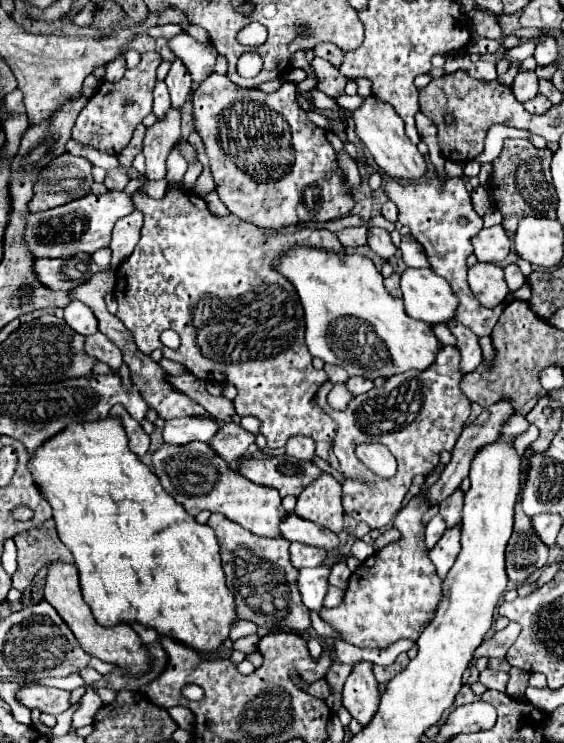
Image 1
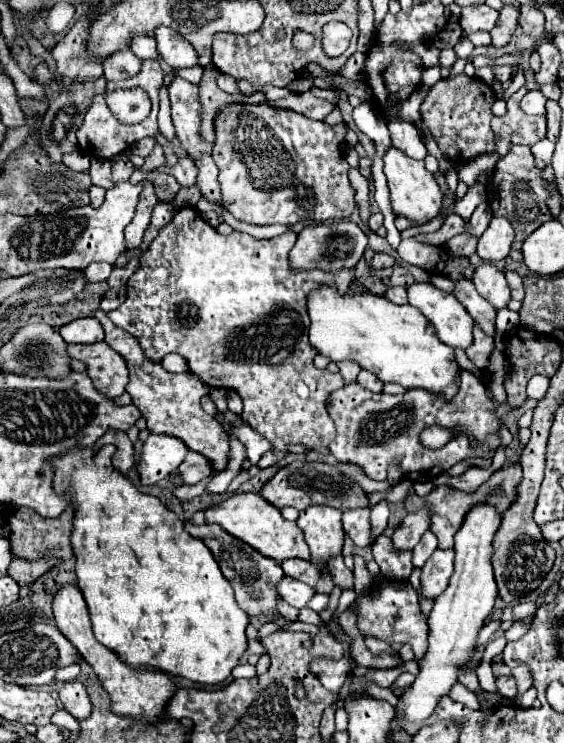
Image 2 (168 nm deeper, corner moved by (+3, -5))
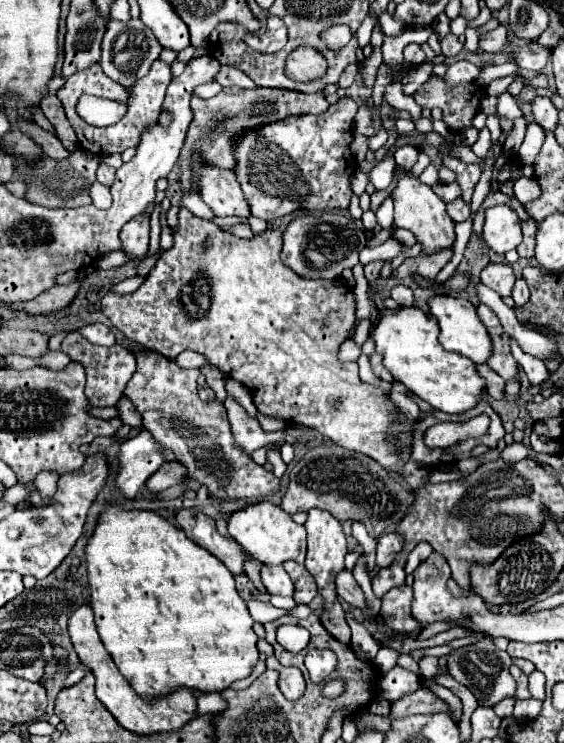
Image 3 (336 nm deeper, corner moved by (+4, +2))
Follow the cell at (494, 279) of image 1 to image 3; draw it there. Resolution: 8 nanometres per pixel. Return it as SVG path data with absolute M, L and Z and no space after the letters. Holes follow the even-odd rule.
M489 263L481 271L481 283L497 291L501 297L507 297L515 285L515 273L507 263Z

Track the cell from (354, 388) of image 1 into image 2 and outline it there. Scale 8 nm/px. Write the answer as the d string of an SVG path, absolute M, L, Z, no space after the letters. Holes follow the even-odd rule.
M362 370L362 372L358 374L358 384L360 384L362 388L370 390L370 392L382 392L382 382L380 382L372 372Z

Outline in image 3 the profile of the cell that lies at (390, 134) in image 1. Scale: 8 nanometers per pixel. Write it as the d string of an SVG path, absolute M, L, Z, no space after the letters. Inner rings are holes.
M397 169L395 175L399 179L399 185L391 195L395 201L395 221L393 223L397 227L409 229L417 237L417 243L421 243L421 251L425 255L433 255L443 249L451 249L453 241L455 241L455 223L447 215L445 203L431 191L431 187L423 185L419 181L419 177L415 177L407 171L401 171L401 169Z

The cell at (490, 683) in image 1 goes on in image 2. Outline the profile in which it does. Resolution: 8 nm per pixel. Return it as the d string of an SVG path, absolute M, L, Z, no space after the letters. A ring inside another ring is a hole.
M498 676L496 678L496 688L498 694L504 698L514 698L516 696L516 680L512 676Z

